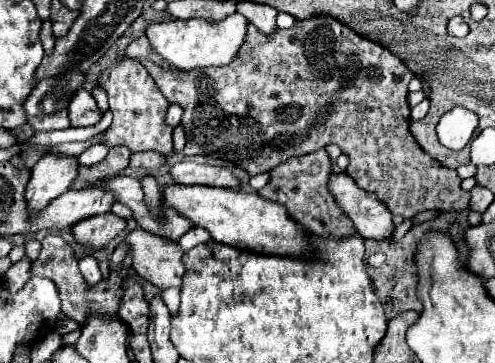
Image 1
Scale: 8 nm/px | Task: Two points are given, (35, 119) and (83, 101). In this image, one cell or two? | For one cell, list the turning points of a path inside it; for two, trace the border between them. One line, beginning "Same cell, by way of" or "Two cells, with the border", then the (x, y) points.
Two cells, with the border (70, 126), (67, 106), (68, 103), (72, 100), (72, 97), (75, 95), (75, 92), (79, 90), (80, 87), (83, 87)

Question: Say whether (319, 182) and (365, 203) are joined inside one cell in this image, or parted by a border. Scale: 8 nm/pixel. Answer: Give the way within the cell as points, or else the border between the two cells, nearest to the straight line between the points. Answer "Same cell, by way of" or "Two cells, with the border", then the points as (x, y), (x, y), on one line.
Two cells, with the border (334, 174), (330, 179), (331, 192), (334, 194), (339, 206), (345, 211), (345, 214), (353, 221), (358, 233)

